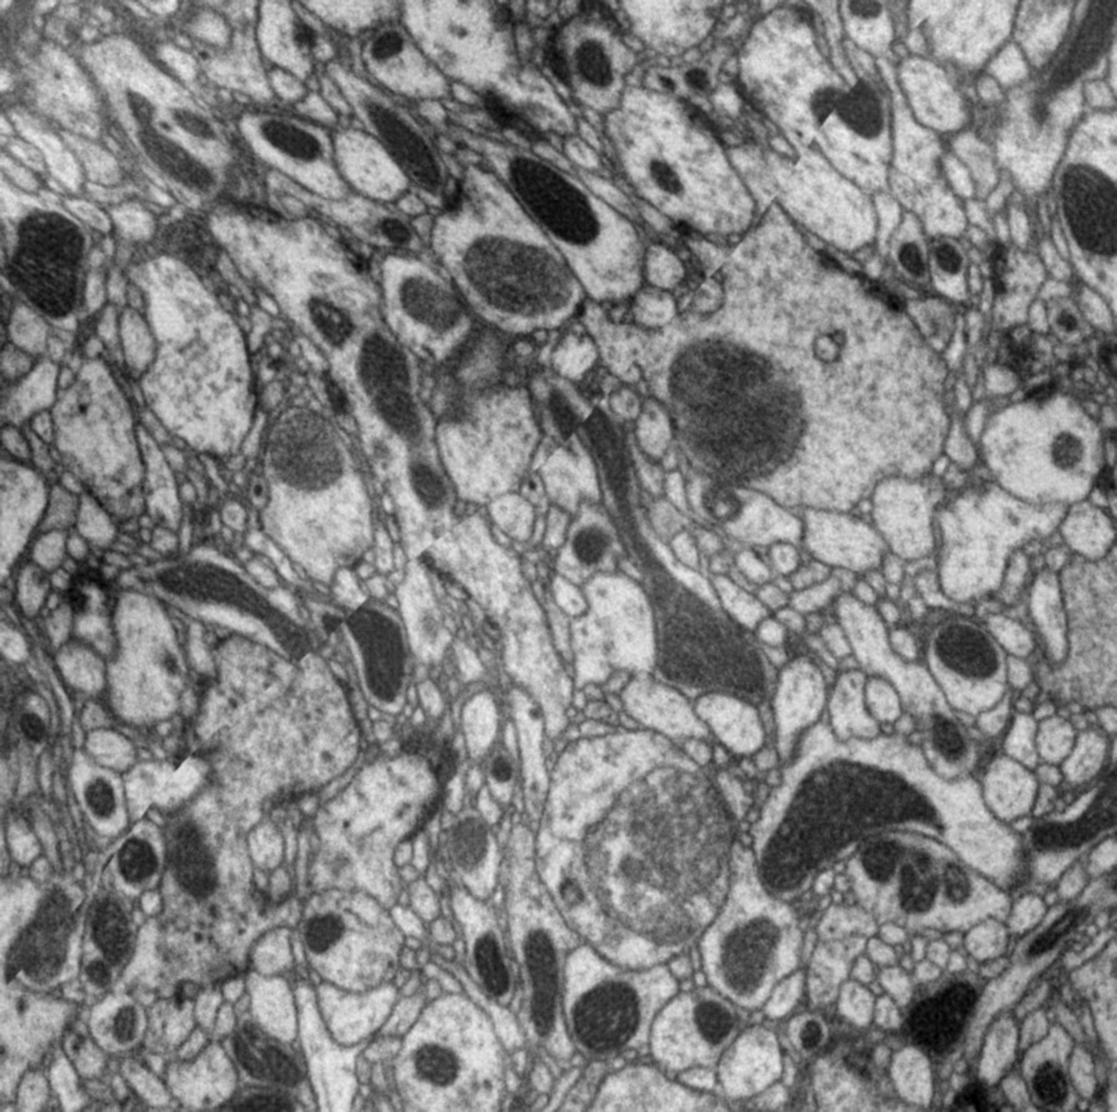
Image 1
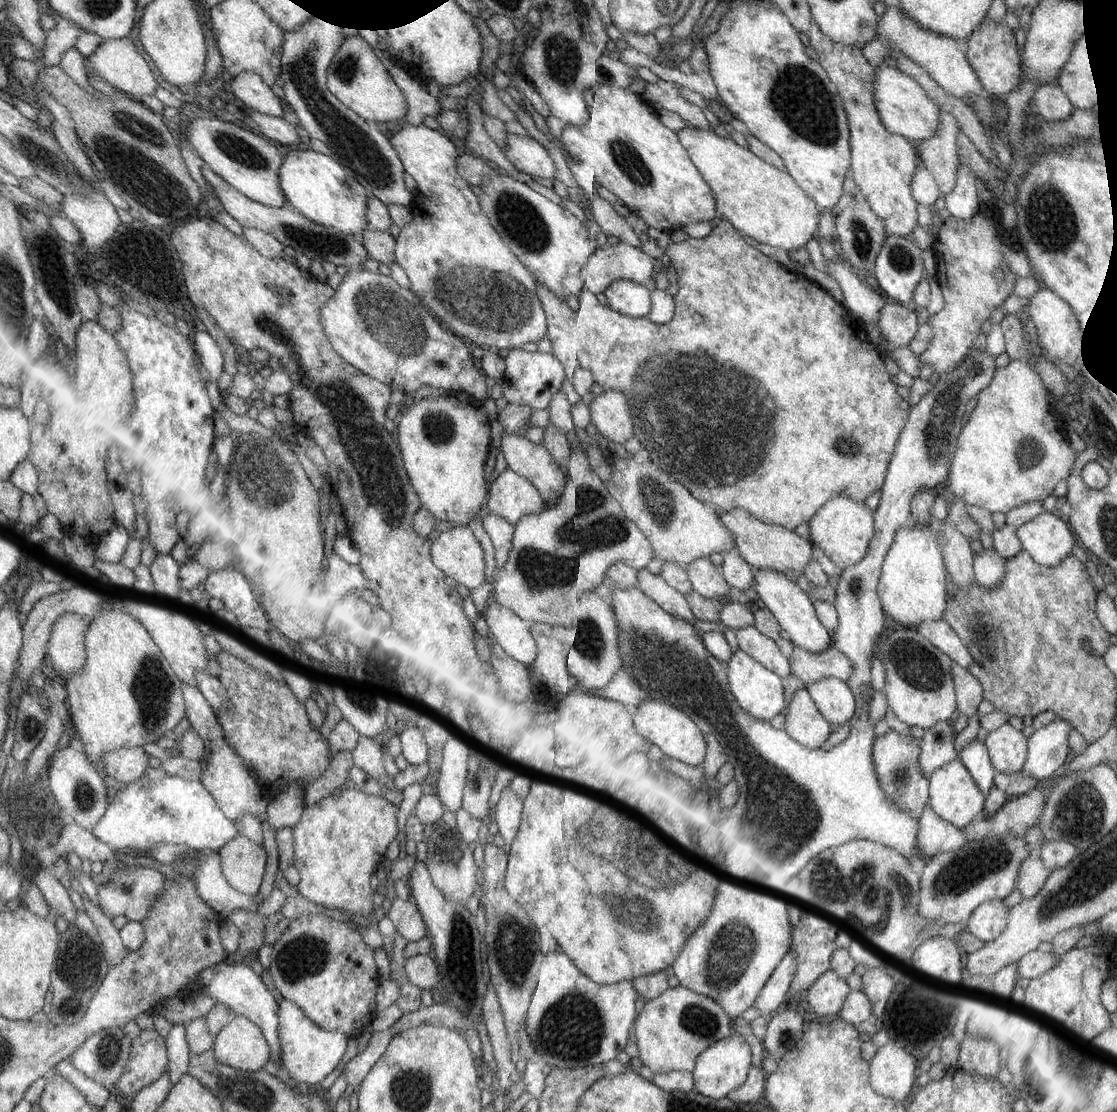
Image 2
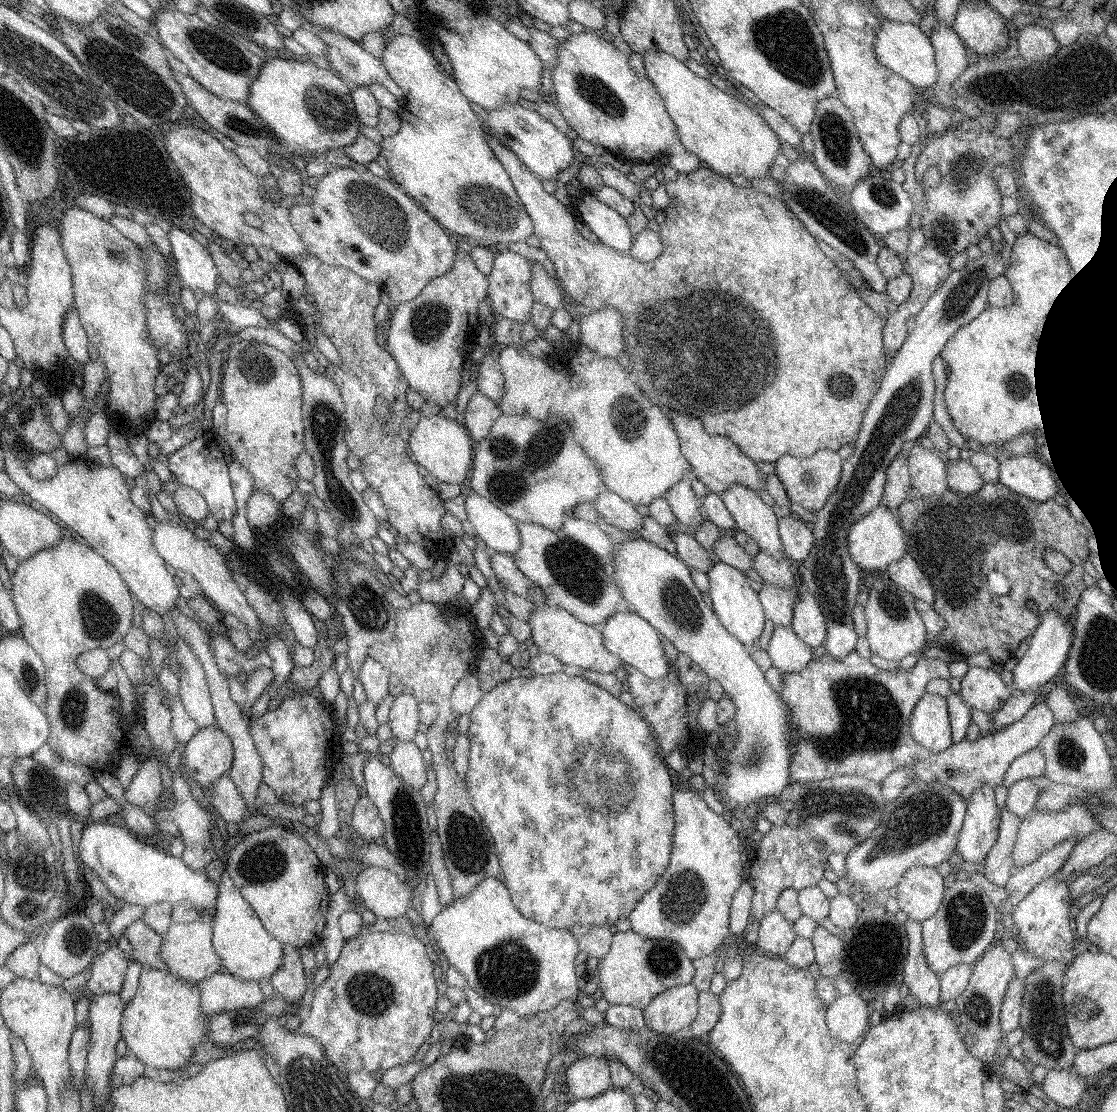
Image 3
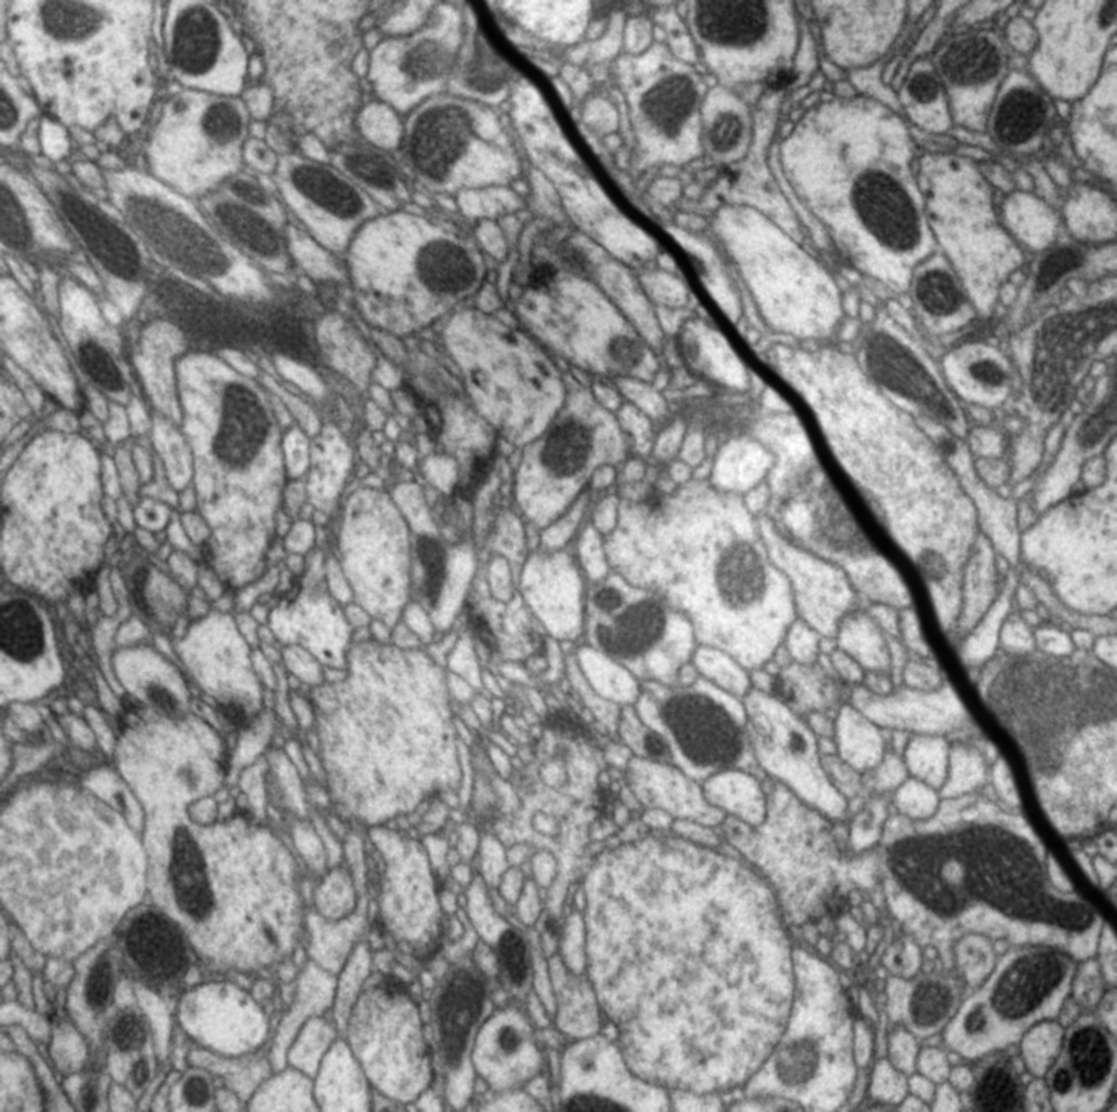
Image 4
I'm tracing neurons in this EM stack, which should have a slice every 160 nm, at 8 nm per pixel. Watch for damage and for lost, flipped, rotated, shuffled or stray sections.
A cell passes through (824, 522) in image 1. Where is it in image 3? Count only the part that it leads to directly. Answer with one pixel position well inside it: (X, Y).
(717, 462)

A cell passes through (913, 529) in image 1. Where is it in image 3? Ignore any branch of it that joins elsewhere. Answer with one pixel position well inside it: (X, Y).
(809, 481)

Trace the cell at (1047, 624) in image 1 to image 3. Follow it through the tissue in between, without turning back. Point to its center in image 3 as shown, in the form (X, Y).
(962, 478)

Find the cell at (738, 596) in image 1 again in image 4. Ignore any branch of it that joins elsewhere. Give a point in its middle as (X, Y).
(710, 663)

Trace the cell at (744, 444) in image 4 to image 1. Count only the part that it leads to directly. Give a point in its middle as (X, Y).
(654, 428)

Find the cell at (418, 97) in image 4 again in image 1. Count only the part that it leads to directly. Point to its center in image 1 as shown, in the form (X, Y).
(283, 38)

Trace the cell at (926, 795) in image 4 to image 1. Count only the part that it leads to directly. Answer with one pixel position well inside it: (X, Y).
(848, 714)

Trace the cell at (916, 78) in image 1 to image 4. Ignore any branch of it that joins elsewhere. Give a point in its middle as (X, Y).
(1034, 224)

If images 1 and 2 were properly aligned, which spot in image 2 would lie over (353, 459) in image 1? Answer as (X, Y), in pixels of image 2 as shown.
(317, 481)

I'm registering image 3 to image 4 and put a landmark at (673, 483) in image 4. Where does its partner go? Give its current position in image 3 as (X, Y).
(552, 332)

